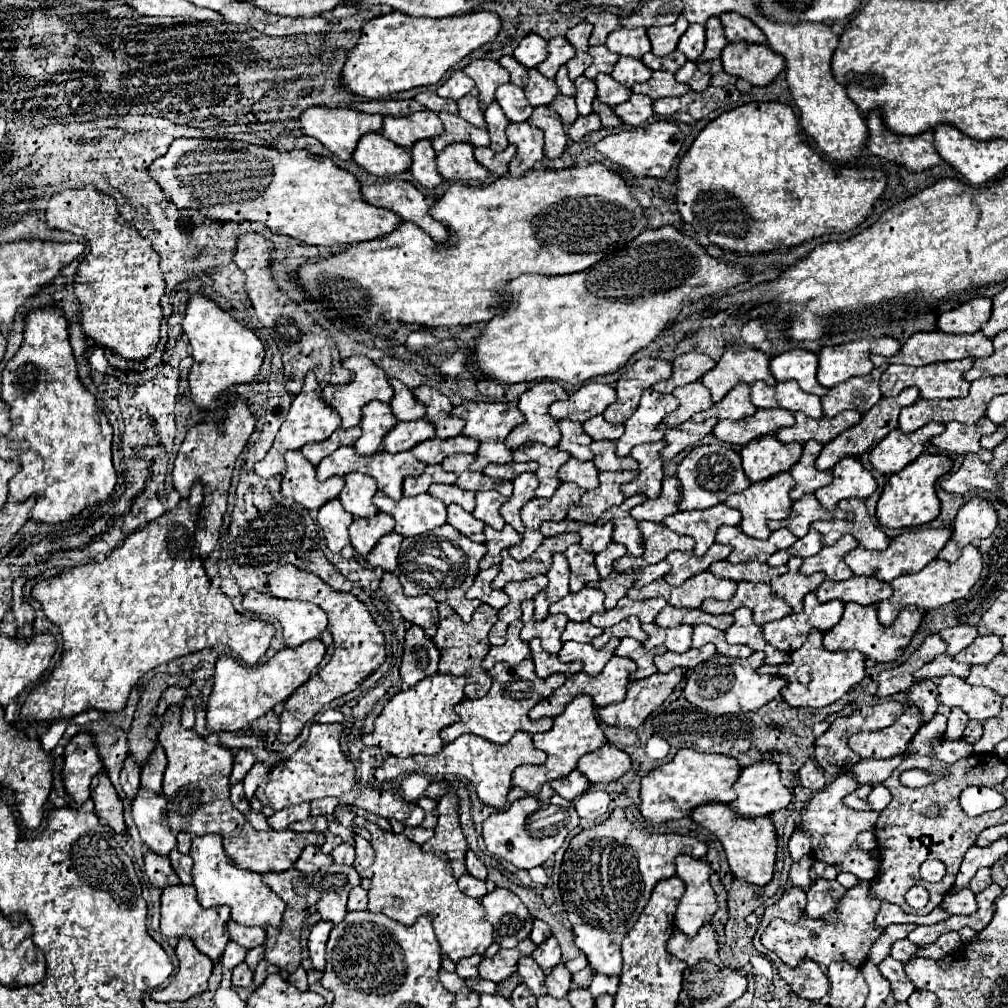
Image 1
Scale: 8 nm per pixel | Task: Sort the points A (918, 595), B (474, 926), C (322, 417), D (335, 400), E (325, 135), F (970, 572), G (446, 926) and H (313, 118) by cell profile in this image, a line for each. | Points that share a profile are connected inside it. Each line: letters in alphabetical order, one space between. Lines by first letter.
A F
B G
C
D
E H

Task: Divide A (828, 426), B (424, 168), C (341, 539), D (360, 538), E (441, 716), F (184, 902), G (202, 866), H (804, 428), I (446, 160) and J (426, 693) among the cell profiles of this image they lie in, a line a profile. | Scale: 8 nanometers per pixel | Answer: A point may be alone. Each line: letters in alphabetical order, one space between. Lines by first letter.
A H
B
C
D
E J
F
G
I

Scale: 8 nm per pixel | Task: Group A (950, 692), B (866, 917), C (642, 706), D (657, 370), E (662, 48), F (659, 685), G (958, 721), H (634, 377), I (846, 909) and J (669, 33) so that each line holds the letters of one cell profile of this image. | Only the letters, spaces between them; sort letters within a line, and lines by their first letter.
A
B I
C F
D H
E J
G

